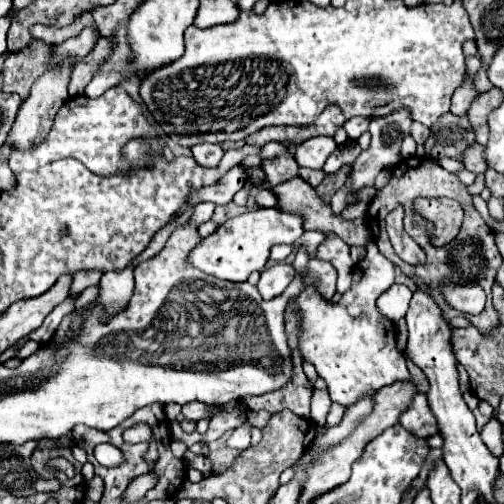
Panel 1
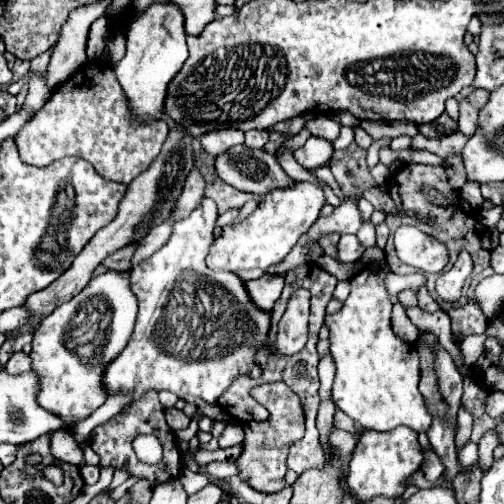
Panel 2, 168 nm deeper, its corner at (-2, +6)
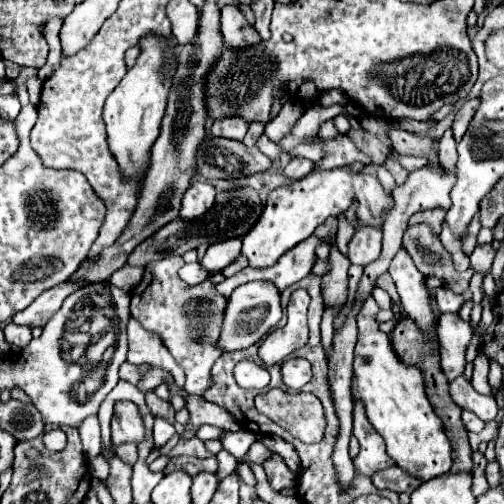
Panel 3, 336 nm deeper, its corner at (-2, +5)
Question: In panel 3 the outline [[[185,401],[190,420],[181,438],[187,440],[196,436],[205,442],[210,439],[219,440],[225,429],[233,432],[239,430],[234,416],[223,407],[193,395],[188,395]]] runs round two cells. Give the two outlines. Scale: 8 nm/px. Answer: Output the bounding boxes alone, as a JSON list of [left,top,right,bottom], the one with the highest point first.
[[181,395,239,440],[195,423,223,442]]

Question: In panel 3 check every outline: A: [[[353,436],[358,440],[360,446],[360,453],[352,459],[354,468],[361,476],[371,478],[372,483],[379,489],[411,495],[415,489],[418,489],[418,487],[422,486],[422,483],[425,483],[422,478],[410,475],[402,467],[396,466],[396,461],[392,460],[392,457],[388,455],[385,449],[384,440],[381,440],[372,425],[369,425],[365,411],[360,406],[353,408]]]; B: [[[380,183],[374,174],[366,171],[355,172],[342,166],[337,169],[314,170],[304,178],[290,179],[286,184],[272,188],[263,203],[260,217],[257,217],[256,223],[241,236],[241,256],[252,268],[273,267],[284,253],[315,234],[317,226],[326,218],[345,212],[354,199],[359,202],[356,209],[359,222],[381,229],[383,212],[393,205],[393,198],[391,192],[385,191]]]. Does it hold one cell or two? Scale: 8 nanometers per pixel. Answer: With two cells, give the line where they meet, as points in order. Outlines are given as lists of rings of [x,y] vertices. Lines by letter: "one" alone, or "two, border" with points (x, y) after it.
A: two, border (396, 466), (379, 470), (372, 478)
B: one

